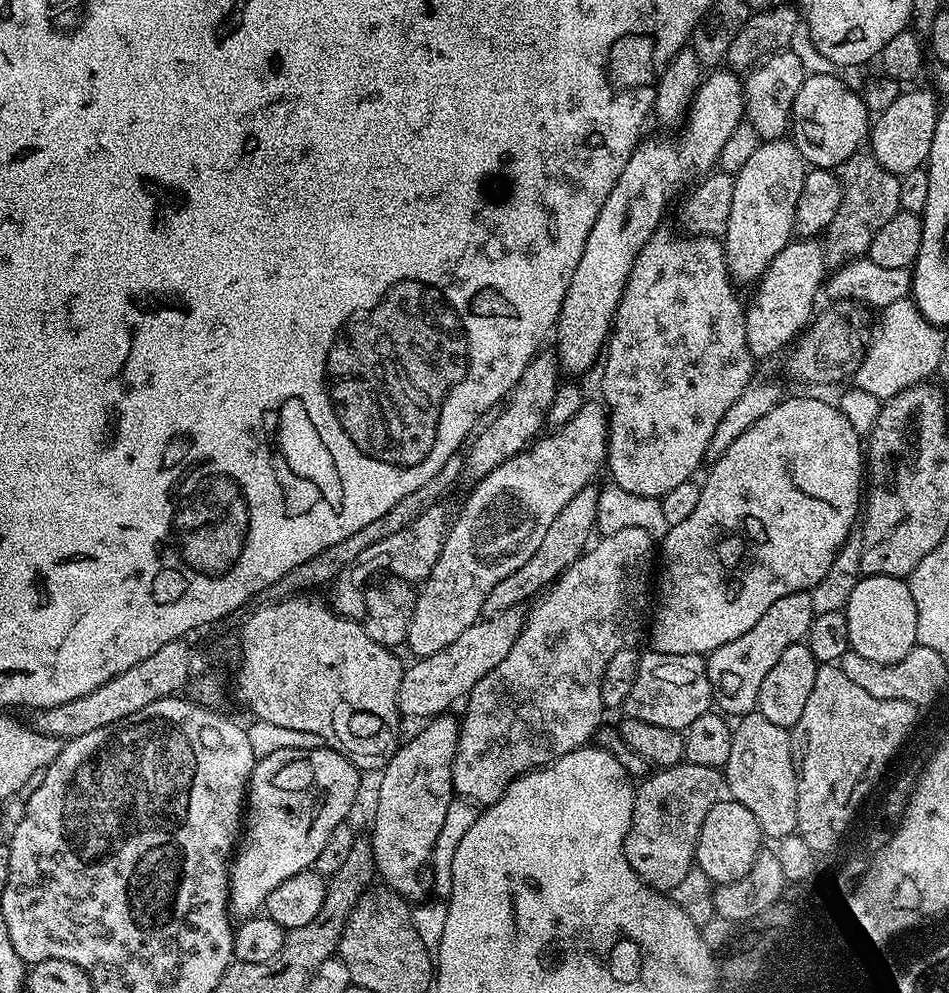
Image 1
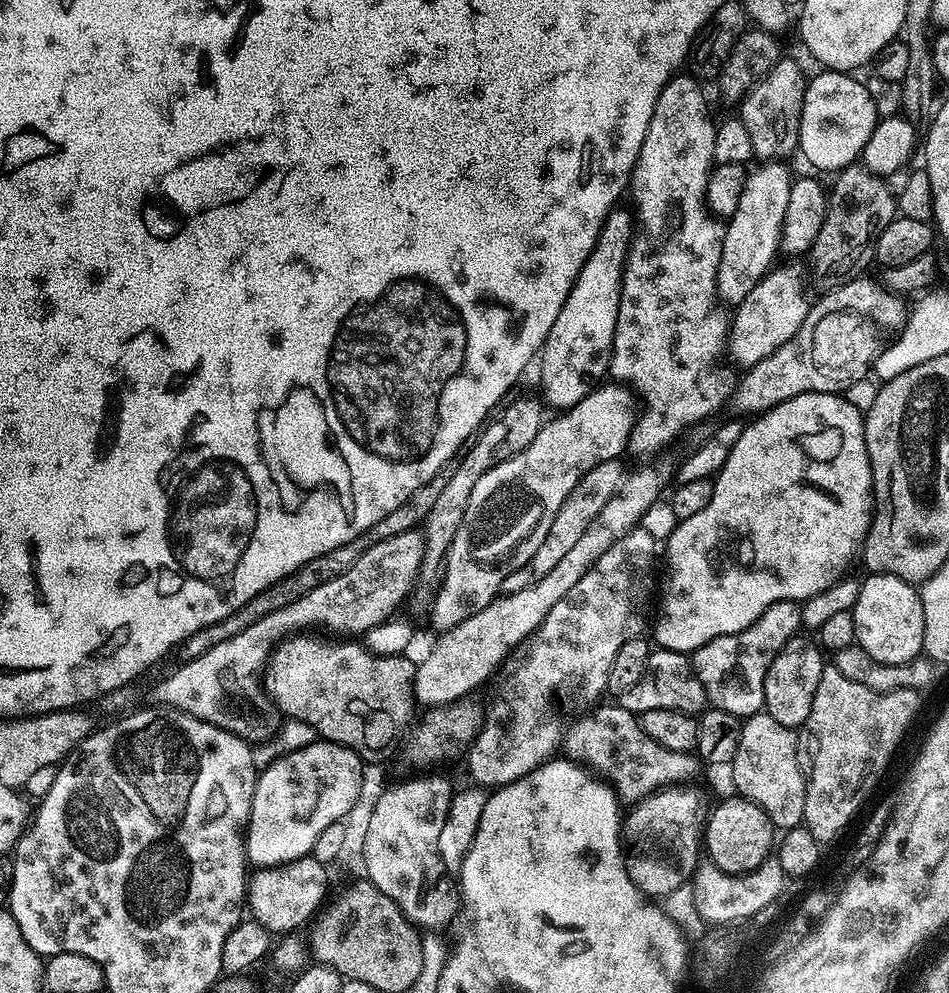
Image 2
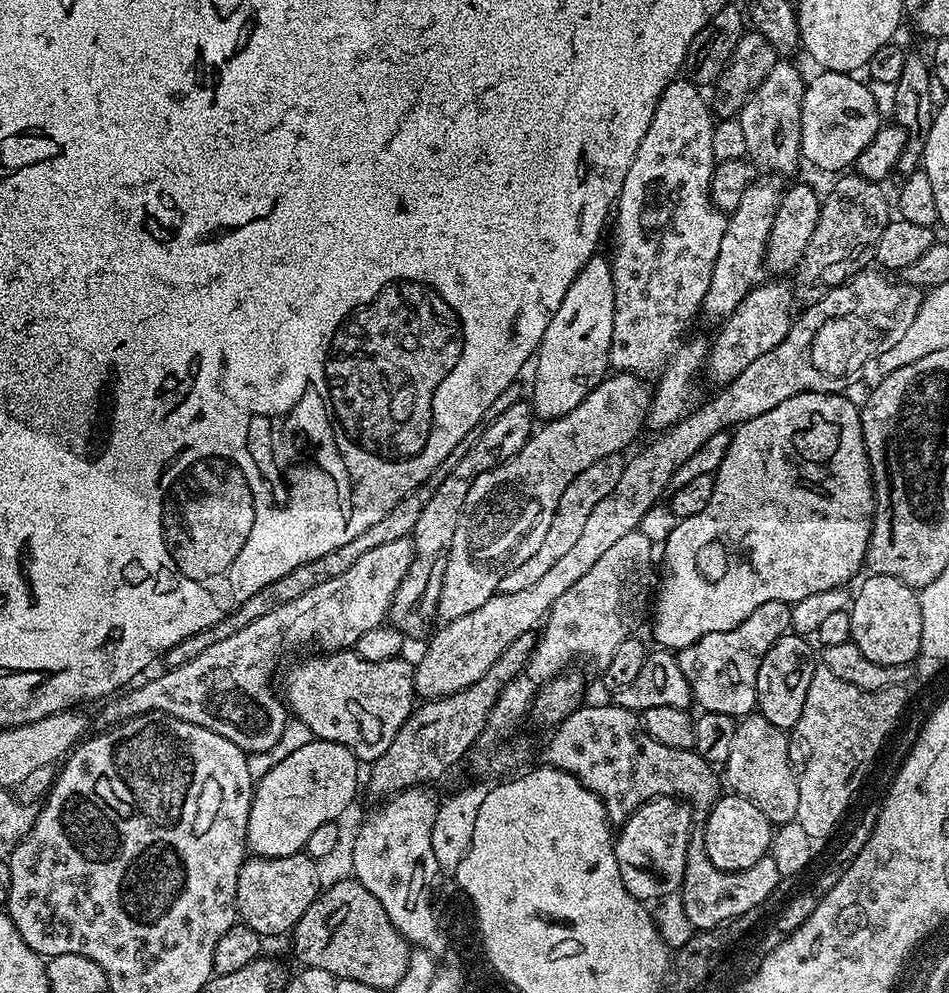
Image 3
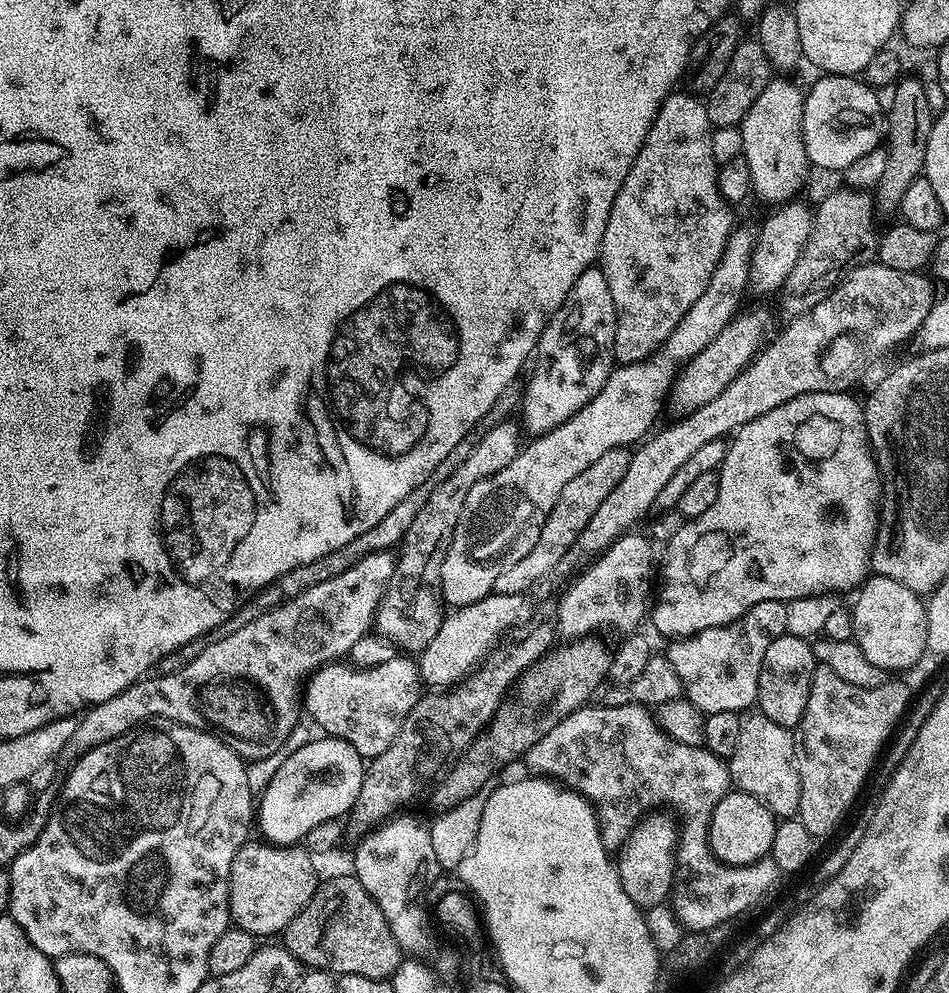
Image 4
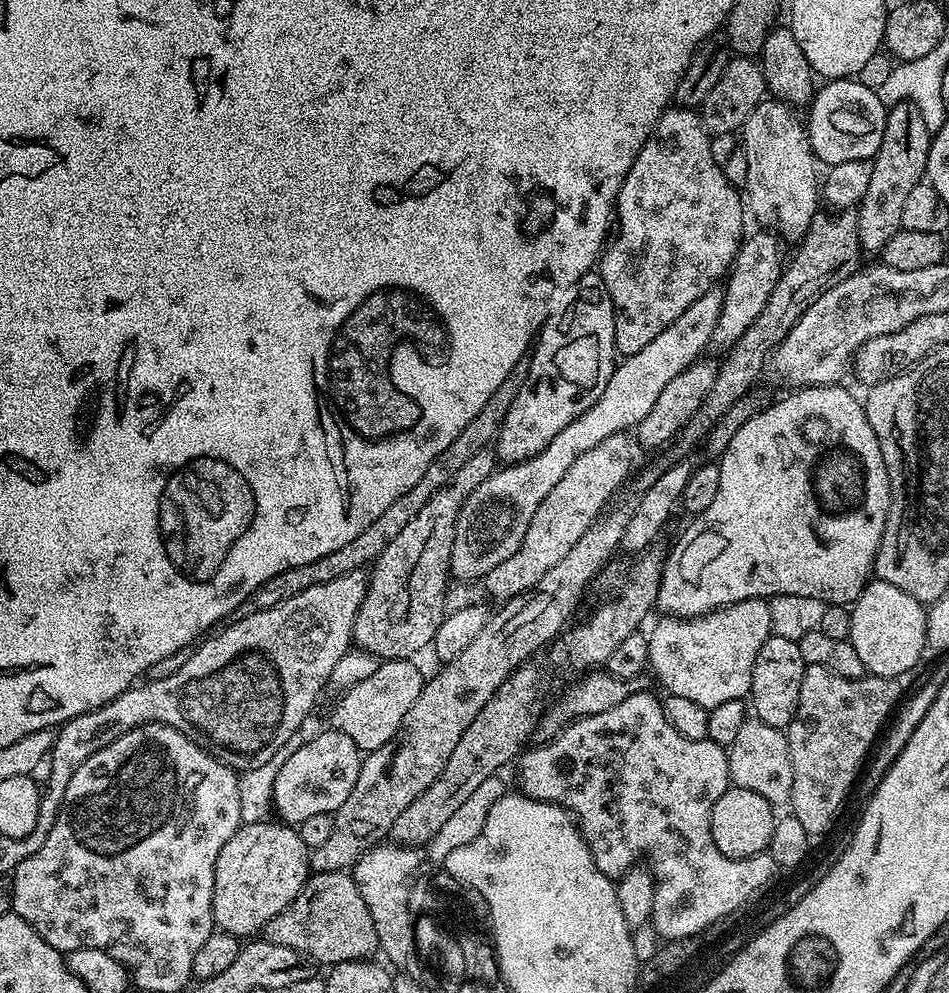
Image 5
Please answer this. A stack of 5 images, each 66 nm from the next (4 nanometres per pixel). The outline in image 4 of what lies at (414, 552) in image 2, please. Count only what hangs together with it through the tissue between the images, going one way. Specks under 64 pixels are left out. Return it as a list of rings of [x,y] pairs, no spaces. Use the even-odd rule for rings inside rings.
[[[391,551],[386,552],[375,552],[374,554],[370,554],[369,556],[364,556],[362,559],[359,560],[354,566],[350,566],[350,570],[346,570],[346,574],[338,574],[338,578],[330,578],[330,582],[322,582],[318,586],[313,586],[311,590],[306,590],[306,594],[298,594],[298,598],[294,598],[293,600],[289,600],[286,604],[280,604],[276,608],[270,609],[269,612],[263,612],[261,616],[258,618],[254,618],[254,622],[246,622],[246,626],[242,626],[238,630],[234,630],[233,632],[229,632],[227,634],[221,635],[221,640],[216,640],[213,642],[213,644],[208,644],[205,646],[204,649],[197,651],[195,655],[193,655],[192,659],[188,661],[187,664],[184,665],[184,667],[178,669],[177,672],[174,674],[166,674],[165,676],[161,676],[159,674],[152,674],[149,675],[147,678],[141,678],[136,681],[135,684],[131,684],[129,688],[126,690],[122,690],[118,694],[114,694],[114,698],[106,698],[106,702],[102,702],[101,704],[93,704],[91,707],[87,709],[79,717],[79,719],[76,720],[76,729],[74,730],[74,734],[70,736],[70,740],[67,744],[67,755],[72,755],[72,758],[79,758],[81,756],[86,755],[88,751],[92,748],[97,748],[98,746],[102,746],[106,742],[110,742],[115,738],[116,736],[121,736],[122,734],[129,732],[132,728],[135,728],[138,724],[143,724],[153,718],[159,718],[161,720],[173,720],[174,722],[178,722],[179,724],[185,724],[186,726],[190,726],[191,728],[202,728],[206,732],[213,733],[220,737],[221,740],[223,740],[224,744],[226,746],[230,746],[230,750],[234,750],[236,753],[240,755],[241,760],[245,762],[257,762],[259,760],[262,760],[264,758],[268,758],[270,754],[274,754],[276,750],[278,750],[280,747],[282,747],[284,741],[286,741],[287,736],[290,734],[292,730],[294,730],[296,724],[301,719],[302,716],[302,685],[307,681],[308,677],[312,675],[313,672],[316,671],[317,668],[323,668],[326,664],[331,664],[333,662],[339,661],[341,658],[347,657],[349,655],[349,652],[351,650],[351,647],[354,646],[354,642],[357,642],[360,638],[363,636],[369,635],[370,627],[373,625],[375,614],[376,614],[376,606],[378,602],[380,601],[380,598],[382,594],[384,593],[384,587],[388,585],[388,580],[392,576],[392,570],[393,566],[395,564],[394,556]]]

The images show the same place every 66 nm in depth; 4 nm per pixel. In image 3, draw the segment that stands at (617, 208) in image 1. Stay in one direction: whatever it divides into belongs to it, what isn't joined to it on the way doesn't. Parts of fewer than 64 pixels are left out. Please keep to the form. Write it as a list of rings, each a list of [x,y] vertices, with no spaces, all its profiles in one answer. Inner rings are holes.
[[[597,254],[570,282],[562,306],[550,318],[546,334],[536,349],[536,381],[532,384],[530,403],[537,417],[547,422],[566,415],[586,394],[593,392],[610,372],[610,342],[614,334],[614,278],[609,257]]]

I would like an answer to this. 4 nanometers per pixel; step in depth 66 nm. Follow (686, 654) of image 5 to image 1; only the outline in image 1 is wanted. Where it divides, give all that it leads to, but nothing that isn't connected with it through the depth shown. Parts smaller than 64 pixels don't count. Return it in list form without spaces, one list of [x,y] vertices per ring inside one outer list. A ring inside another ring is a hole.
[[[811,591],[786,594],[786,598],[778,598],[778,602],[774,602],[774,606],[770,606],[770,610],[742,634],[742,638],[734,638],[734,642],[726,642],[726,646],[718,646],[707,653],[708,677],[721,713],[739,718],[756,708],[758,690],[766,674],[770,674],[774,662],[782,658],[786,646],[794,646],[807,637],[813,615]]]

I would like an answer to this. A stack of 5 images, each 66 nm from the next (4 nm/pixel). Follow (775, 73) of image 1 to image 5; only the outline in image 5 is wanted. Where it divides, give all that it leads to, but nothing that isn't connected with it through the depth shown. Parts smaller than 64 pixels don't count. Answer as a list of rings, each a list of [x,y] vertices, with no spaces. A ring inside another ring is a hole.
[[[765,98],[750,114],[742,129],[742,147],[746,154],[746,182],[743,187],[746,192],[746,208],[761,220],[765,229],[771,230],[777,237],[785,241],[803,241],[804,235],[812,226],[812,219],[817,216],[816,200],[818,204],[818,176],[816,180],[816,166],[818,160],[813,155],[808,129],[796,118],[795,112],[783,100]]]

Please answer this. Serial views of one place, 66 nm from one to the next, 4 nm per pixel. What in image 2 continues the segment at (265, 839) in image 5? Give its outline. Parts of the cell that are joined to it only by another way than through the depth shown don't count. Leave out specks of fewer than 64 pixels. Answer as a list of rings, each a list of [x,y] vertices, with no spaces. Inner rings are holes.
[[[311,854],[303,856],[301,860],[293,860],[290,864],[263,869],[246,888],[246,908],[247,911],[248,908],[252,911],[249,912],[251,919],[266,926],[266,930],[273,934],[292,934],[300,930],[312,915],[315,917],[321,911],[325,903],[328,872],[329,869],[322,862],[315,860]]]

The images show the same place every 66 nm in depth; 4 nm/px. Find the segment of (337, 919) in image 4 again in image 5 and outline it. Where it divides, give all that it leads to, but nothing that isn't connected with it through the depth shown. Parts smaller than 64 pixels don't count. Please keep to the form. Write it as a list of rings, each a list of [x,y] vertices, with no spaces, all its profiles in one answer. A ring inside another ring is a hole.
[[[348,872],[309,875],[298,898],[264,927],[262,936],[278,946],[293,948],[314,958],[317,965],[335,966],[347,960],[363,960],[378,948],[374,918],[370,918],[370,910],[366,910],[366,902],[362,902],[362,894],[358,894],[358,886]]]

